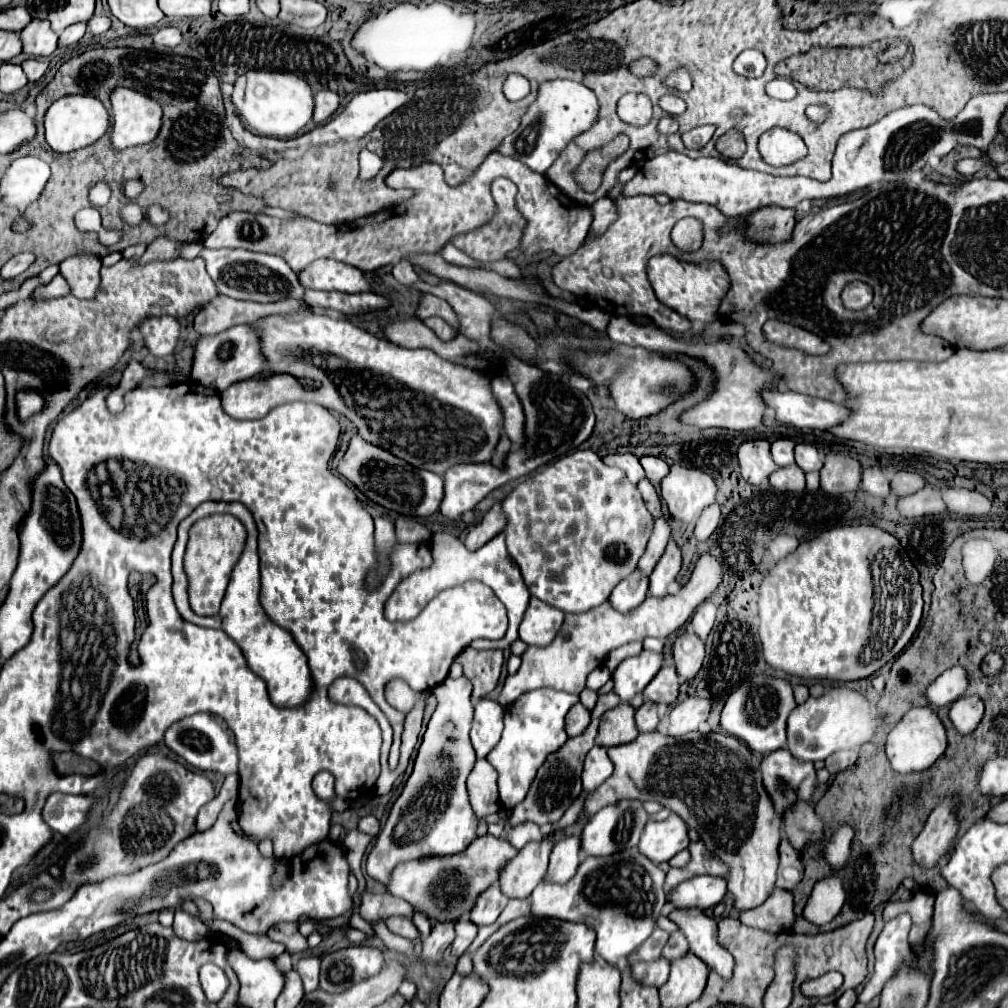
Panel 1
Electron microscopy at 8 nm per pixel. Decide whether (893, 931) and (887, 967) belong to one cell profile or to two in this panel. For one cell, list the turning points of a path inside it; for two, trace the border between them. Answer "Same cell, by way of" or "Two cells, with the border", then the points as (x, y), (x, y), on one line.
Same cell, by way of (891, 949)

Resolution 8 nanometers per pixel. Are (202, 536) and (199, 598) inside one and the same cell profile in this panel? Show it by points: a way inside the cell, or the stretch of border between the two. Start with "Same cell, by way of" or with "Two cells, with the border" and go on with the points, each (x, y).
Same cell, by way of (190, 556)

